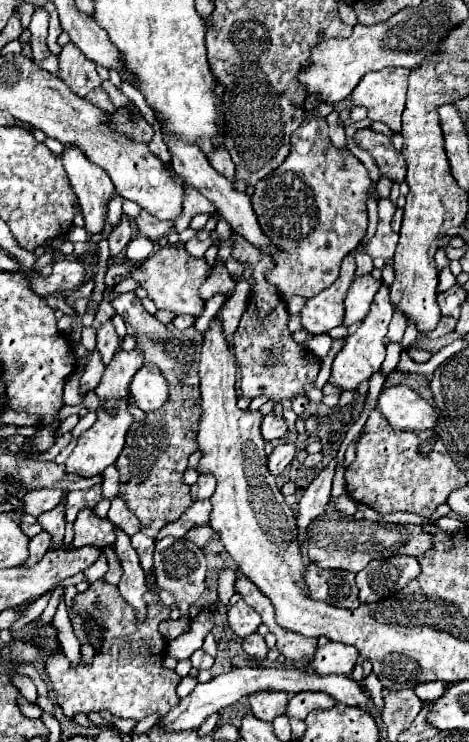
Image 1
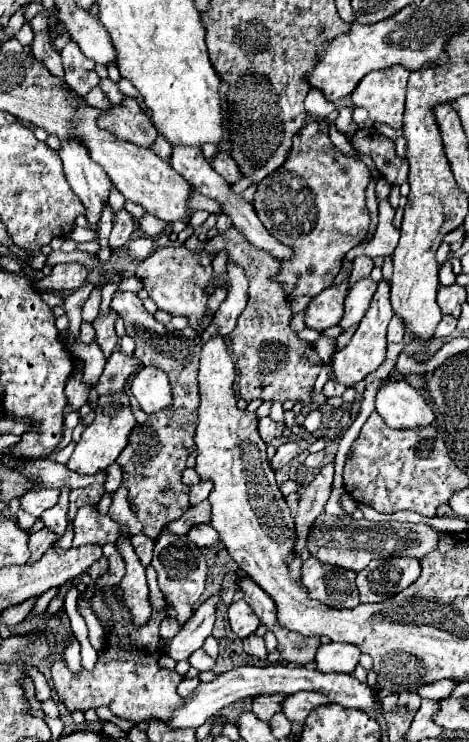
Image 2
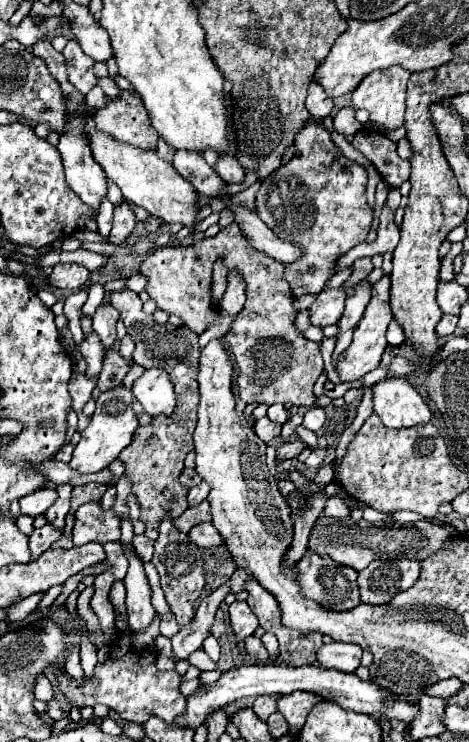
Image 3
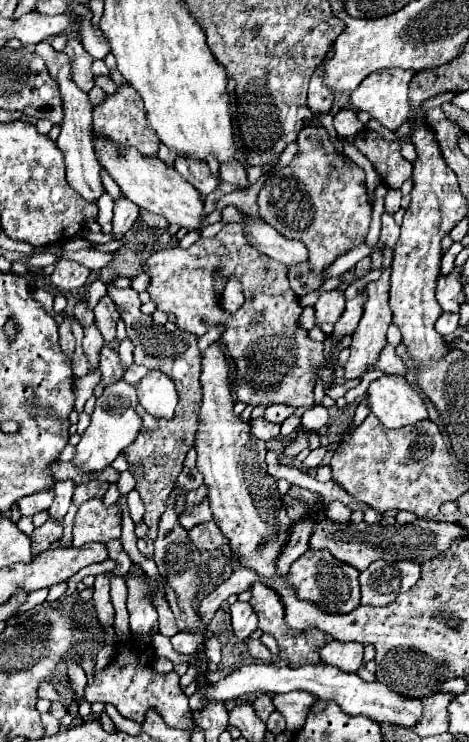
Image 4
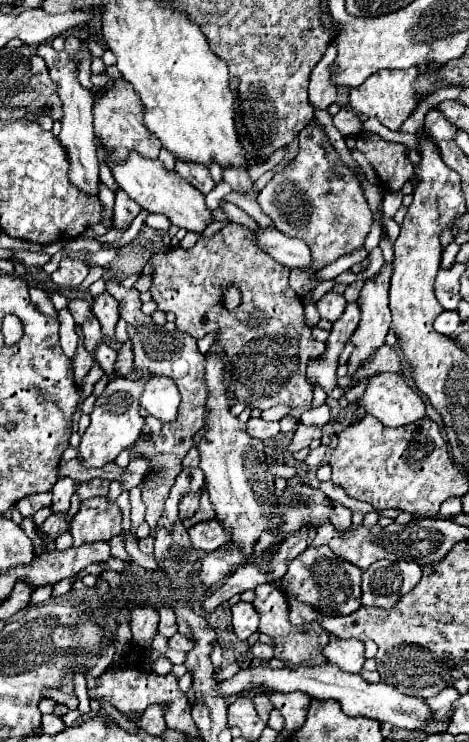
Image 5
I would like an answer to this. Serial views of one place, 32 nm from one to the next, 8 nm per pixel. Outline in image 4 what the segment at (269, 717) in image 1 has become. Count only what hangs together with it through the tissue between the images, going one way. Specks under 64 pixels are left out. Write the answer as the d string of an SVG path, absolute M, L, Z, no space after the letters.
M268 694L258 696L258 698L254 700L254 710L256 710L256 714L266 722L268 716L276 710L276 708L274 708L274 702L272 702L272 696L268 696Z

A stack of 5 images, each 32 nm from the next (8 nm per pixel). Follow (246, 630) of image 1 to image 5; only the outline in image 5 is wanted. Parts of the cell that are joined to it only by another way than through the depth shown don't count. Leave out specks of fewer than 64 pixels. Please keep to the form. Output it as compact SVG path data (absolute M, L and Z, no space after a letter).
M238 602L232 606L232 626L240 640L248 640L248 636L258 630L258 616L250 602Z

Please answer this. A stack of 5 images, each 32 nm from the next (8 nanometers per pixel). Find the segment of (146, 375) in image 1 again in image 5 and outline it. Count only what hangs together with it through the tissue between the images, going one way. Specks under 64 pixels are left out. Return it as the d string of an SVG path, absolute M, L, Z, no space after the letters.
M150 376L140 394L140 406L160 422L176 420L180 394L172 378Z

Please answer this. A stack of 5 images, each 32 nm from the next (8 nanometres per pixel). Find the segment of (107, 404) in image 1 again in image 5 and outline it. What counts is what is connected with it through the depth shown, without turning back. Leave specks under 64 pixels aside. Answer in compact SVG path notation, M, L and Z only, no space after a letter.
M116 378L96 398L92 422L86 428L86 432L82 434L82 440L80 440L80 446L78 446L78 460L86 468L102 468L104 464L112 462L124 448L132 446L138 440L142 426L144 426L144 418L138 412L142 382L144 380L130 382L126 378Z

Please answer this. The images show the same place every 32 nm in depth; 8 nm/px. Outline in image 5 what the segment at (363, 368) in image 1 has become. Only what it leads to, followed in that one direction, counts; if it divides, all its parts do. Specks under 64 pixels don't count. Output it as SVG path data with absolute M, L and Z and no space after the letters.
M386 264L382 266L378 278L368 280L360 292L362 320L350 338L354 344L354 352L350 354L348 360L348 376L354 376L356 370L380 346L384 346L390 328L390 308L388 308L390 276L392 276L392 264Z

